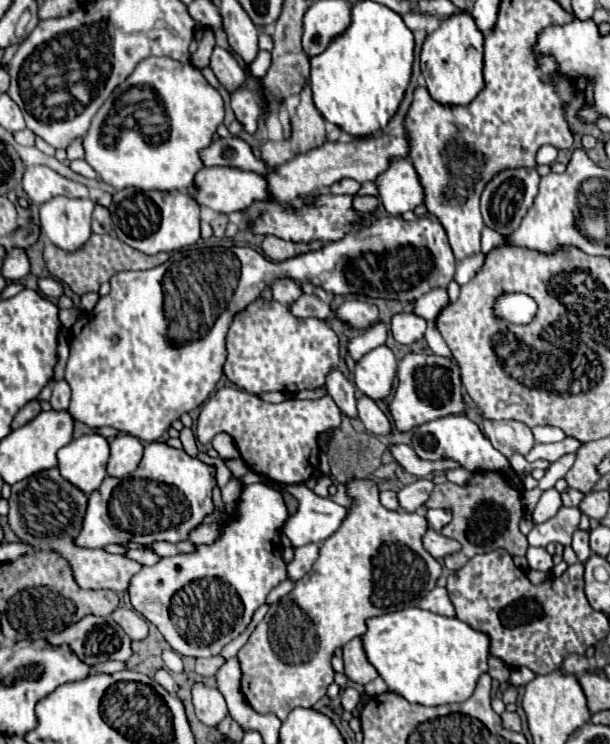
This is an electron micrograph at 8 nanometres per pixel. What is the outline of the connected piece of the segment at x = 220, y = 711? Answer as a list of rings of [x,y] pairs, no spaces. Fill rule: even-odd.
[[[208,683],[194,685],[192,701],[194,701],[196,717],[208,727],[218,727],[218,723],[228,715],[226,701],[224,701],[222,693]]]

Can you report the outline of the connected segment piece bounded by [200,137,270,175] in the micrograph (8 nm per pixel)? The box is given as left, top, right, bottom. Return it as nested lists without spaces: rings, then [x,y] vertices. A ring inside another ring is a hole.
[[[216,137],[208,147],[200,149],[200,159],[206,167],[236,167],[242,171],[254,171],[258,175],[270,171],[264,161],[254,157],[250,145],[240,137]]]

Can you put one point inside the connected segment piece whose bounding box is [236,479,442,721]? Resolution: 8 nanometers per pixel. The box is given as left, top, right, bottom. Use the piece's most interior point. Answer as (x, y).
(375, 563)

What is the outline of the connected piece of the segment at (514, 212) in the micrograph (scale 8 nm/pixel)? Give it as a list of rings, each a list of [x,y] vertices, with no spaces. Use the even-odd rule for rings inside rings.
[[[506,169],[506,171],[498,173],[498,177],[494,177],[494,181],[490,181],[490,185],[486,185],[486,189],[482,193],[484,223],[490,229],[498,231],[502,237],[508,237],[510,233],[514,233],[514,229],[518,229],[522,217],[526,215],[526,211],[534,203],[534,197],[538,193],[538,183],[540,183],[540,175],[536,169],[532,169],[532,171],[528,171],[528,169]]]

